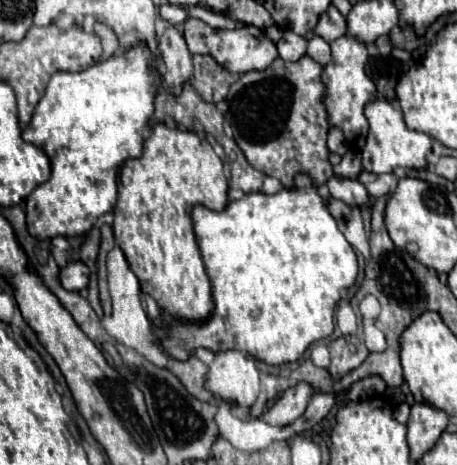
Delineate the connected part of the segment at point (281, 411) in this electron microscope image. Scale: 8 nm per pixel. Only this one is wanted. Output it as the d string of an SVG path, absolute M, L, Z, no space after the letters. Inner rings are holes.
M298 383L296 387L286 389L278 397L278 401L266 413L262 413L260 419L266 421L268 425L276 425L276 427L290 425L306 411L306 405L308 405L312 393L314 393L314 389L308 383Z

